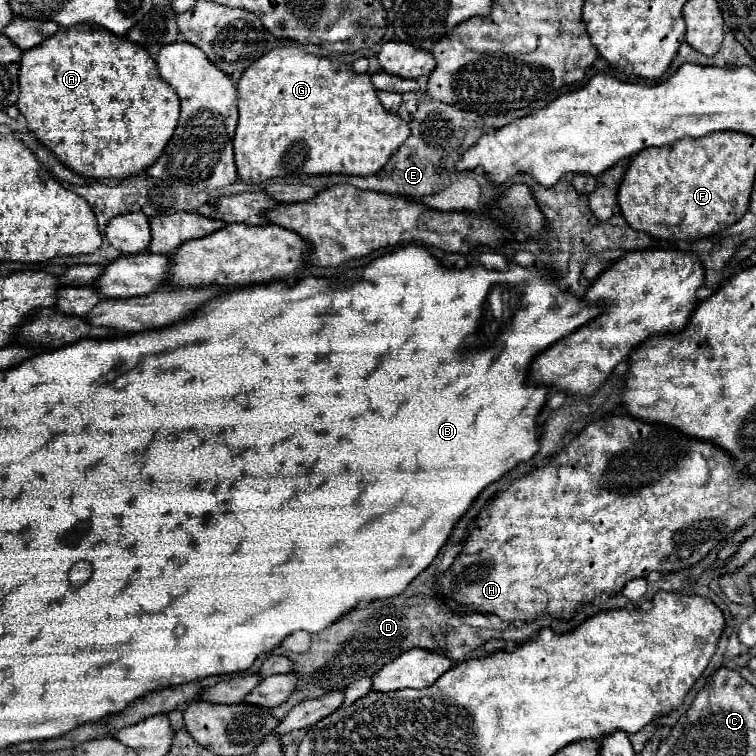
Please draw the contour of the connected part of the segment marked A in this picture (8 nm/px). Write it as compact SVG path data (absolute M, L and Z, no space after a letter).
M77 25L77 27L71 27L71 29L61 27L51 39L45 39L37 47L27 49L23 59L21 59L21 69L19 69L19 89L21 89L21 93L19 93L17 107L29 123L29 131L47 149L51 149L53 155L65 167L69 167L77 175L83 175L83 177L89 177L89 179L125 179L125 177L139 175L143 171L147 171L147 167L151 167L151 163L155 163L155 159L163 153L163 147L171 139L180 115L179 97L175 95L173 87L167 87L167 83L163 83L163 79L159 79L159 71L155 67L155 61L153 61L151 55L147 55L147 51L143 47L139 47L137 43L131 43L127 37L117 37L117 35L107 33L103 29L91 29L91 27L85 27L85 25Z

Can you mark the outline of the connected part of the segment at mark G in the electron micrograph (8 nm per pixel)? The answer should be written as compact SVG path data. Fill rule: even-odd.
M301 47L271 49L247 67L237 89L239 125L233 139L233 151L239 179L247 185L299 175L375 175L409 137L409 125L379 103L369 73L353 73L349 65L311 55Z

